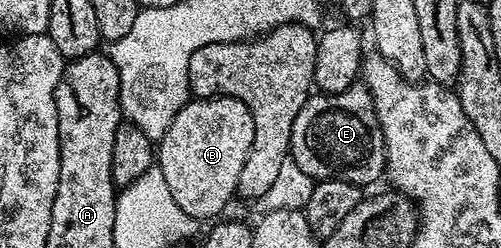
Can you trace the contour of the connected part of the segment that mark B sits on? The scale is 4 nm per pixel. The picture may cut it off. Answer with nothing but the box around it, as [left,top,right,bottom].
[154,96,254,219]

